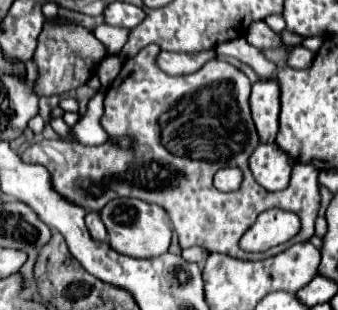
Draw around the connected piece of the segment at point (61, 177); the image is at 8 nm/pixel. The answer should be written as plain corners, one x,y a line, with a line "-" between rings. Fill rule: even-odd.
149,44
149,46
141,48
137,56
129,58
123,64
119,76
113,80
111,88
105,94
105,112
101,116
101,126
105,128
109,136
133,136
135,144
131,150
121,150
115,144
81,148
81,144
73,144
67,140
41,140
23,152
23,156
21,156
23,162
43,164
51,172
55,190
59,194
63,194
67,200
71,200
83,208
87,206
91,210
101,210
109,200
119,198
119,196
131,196
131,198
139,198
139,200
153,202
153,204
161,206
173,222
173,228
179,236
181,248
201,246
209,252
221,252
221,254
229,254
233,258
263,260
263,258
275,256
275,254
287,250
295,243
310,241
315,218
317,218
317,210
319,210
317,170
311,168
309,164
295,164
293,174
291,174
291,182
289,182
291,186
285,188
283,192
269,192
255,182
255,178
251,176
251,170
247,166
249,154
259,144
259,138
257,138
255,126
251,122
251,116
245,116
249,112
235,110
235,108
247,106
247,98
251,92
249,78
239,68
235,68
233,64
223,62
219,58
209,60
199,72
193,72
187,76
169,76
155,66
155,56
160,51
157,44
-
227,166
237,166
243,172
241,188
231,194
219,192
213,186
215,172
221,168
227,168
-
271,208
281,208
281,210
289,210
289,212
297,214
301,220
299,234
295,238
291,238
289,242
279,244
279,246
265,250
265,252
257,252
257,254
243,252
239,248
239,238
253,226
255,218
263,210
271,210

